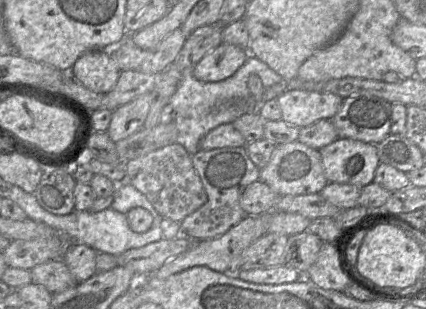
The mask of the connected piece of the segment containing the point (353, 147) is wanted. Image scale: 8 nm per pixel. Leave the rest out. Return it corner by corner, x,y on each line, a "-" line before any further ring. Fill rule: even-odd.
348,138
336,139
319,153
329,183
364,187
373,182
380,164
376,145

